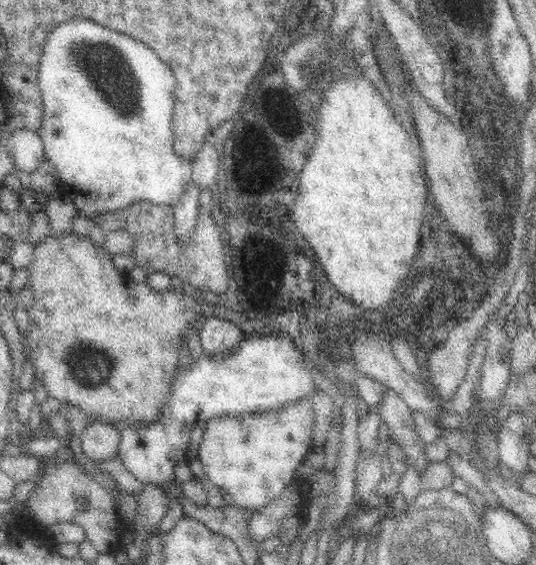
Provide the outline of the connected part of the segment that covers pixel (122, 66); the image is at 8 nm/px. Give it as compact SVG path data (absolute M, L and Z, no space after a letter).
M70 18L70 20L56 26L44 41L43 57L40 58L36 82L42 99L42 120L40 120L40 128L35 132L40 135L43 144L44 160L54 165L54 169L58 173L60 195L66 196L68 200L72 201L72 205L78 214L85 217L104 215L111 211L126 208L138 200L147 200L156 205L171 204L173 206L178 202L184 184L191 180L190 169L188 164L182 164L184 160L174 152L174 144L172 144L171 118L175 107L172 96L172 86L174 86L172 74L168 66L165 66L164 62L150 48L146 48L142 42L138 42L130 36L104 30L102 26L98 26L90 20Z

